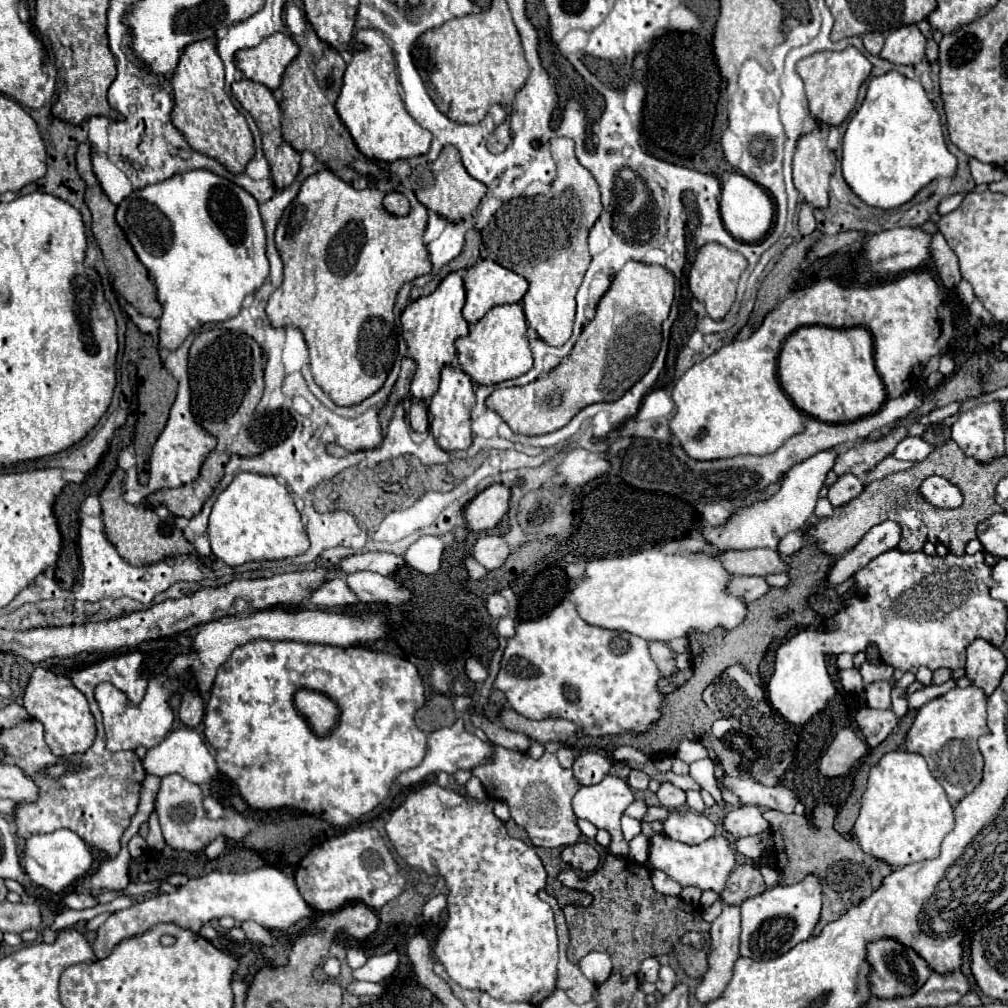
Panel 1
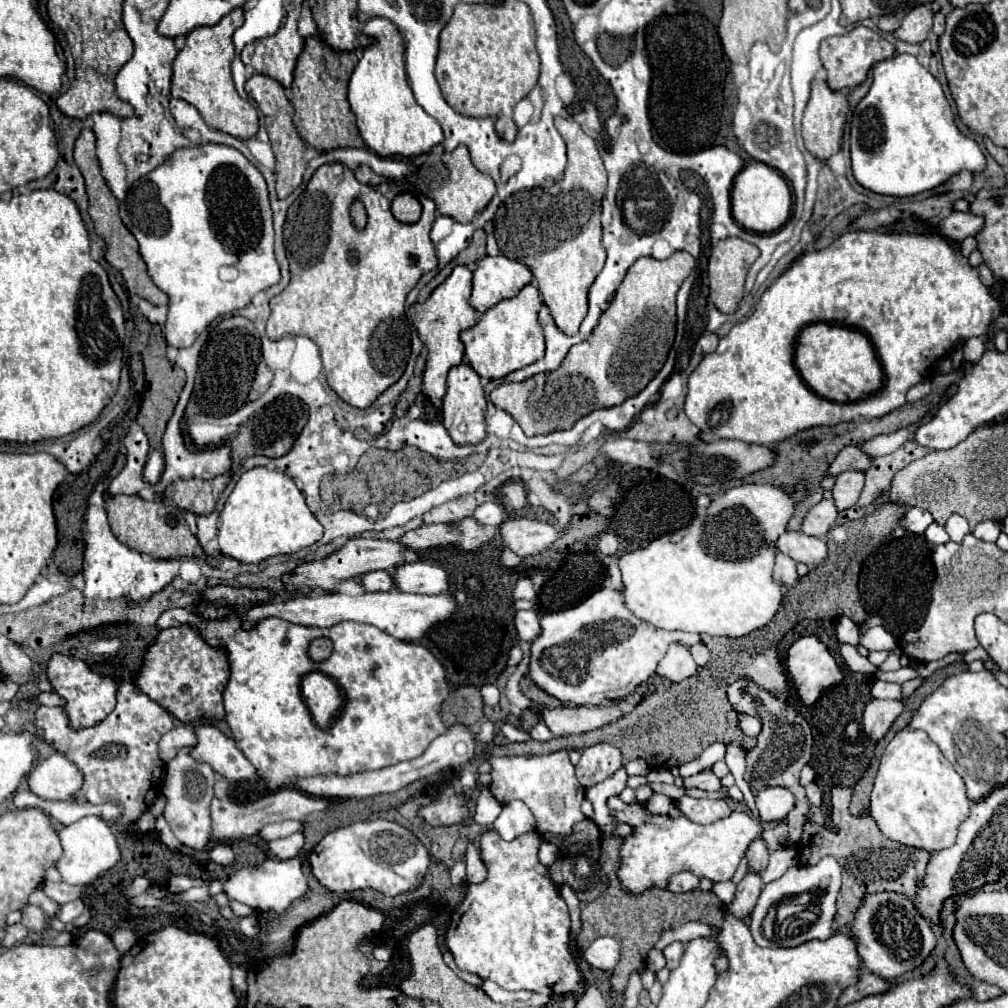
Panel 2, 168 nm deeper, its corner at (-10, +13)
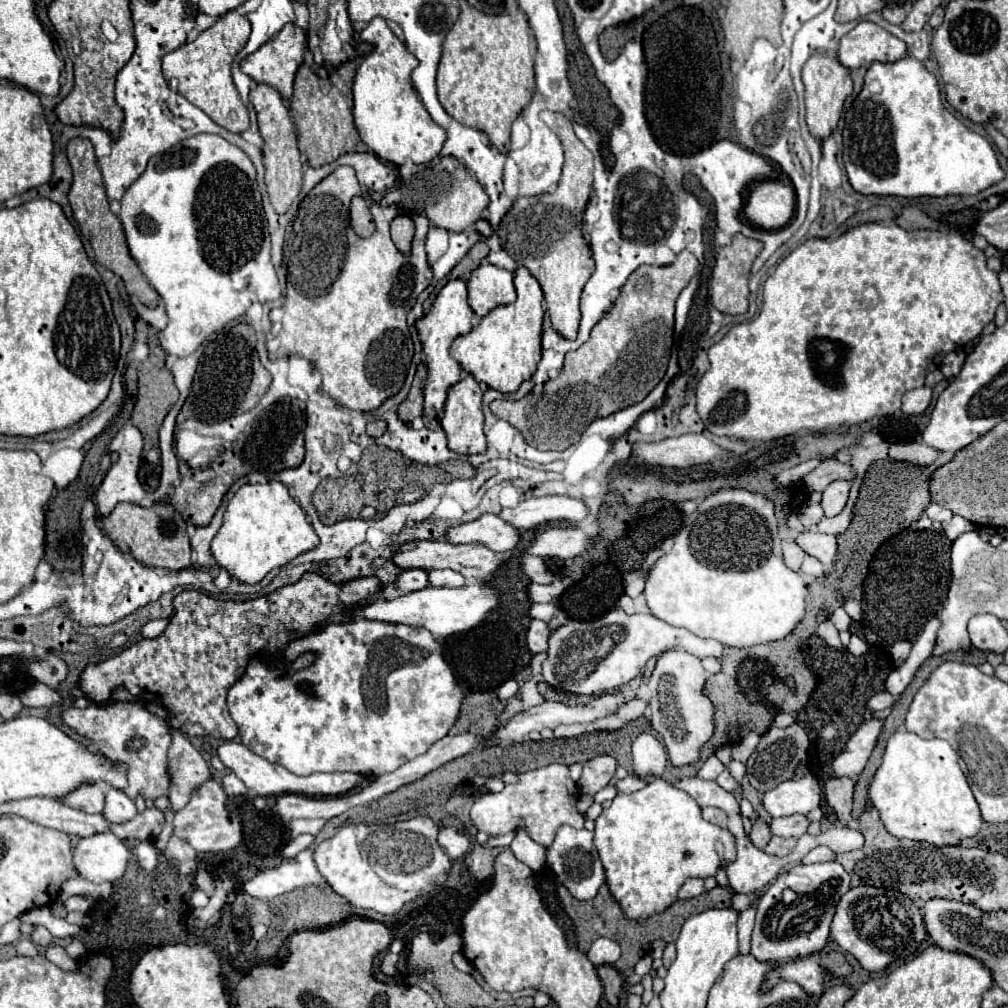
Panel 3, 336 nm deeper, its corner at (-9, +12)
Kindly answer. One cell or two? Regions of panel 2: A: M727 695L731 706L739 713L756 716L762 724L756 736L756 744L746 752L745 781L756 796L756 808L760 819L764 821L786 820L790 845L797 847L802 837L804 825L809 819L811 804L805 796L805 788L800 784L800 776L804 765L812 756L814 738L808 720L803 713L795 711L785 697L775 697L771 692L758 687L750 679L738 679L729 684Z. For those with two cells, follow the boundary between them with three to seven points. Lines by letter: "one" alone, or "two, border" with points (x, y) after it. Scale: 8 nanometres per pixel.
A: two, border (755, 793), (764, 786), (788, 788), (794, 794), (795, 804), (786, 819)

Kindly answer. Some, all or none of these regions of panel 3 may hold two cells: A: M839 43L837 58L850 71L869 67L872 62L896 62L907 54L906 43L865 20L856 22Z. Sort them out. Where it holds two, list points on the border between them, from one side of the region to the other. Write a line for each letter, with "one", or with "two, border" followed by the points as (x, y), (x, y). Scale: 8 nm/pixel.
A: one

